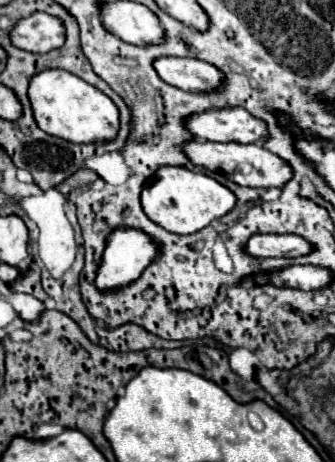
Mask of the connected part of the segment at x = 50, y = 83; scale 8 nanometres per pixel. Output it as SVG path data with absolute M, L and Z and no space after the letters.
M54 68L42 70L42 74L34 74L34 78L30 78L28 98L38 128L56 138L74 144L88 144L108 142L118 132L118 108L114 106L114 102L98 88L90 86L88 82L66 70Z

